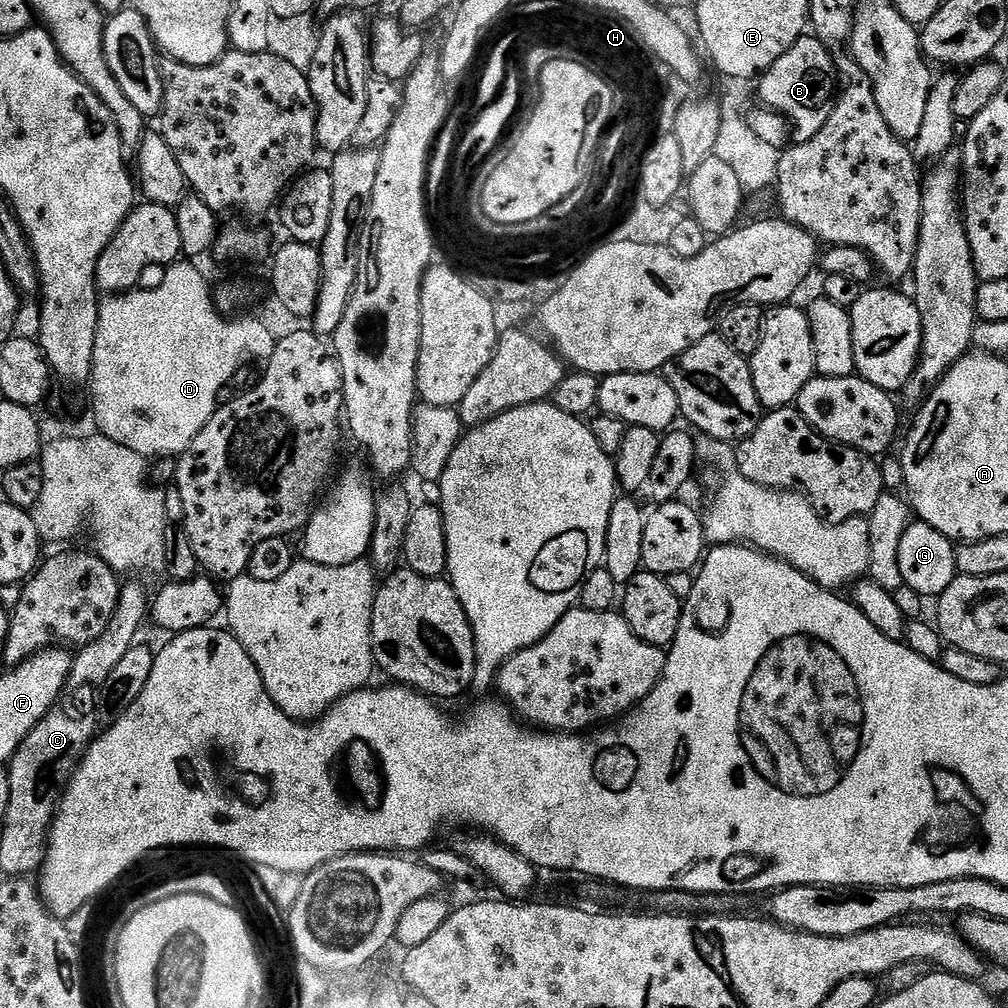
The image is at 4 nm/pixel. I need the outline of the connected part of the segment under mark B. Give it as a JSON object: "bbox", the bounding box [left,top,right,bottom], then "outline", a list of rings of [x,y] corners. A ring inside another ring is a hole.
{"bbox":[759,34,838,144],"outline":[[[805,34],[800,37],[774,66],[770,66],[759,77],[760,100],[765,109],[780,113],[790,125],[790,136],[795,143],[801,144],[822,126],[826,126],[826,118],[830,118],[832,105],[838,96],[838,69],[829,45],[816,39],[815,35]]]}

